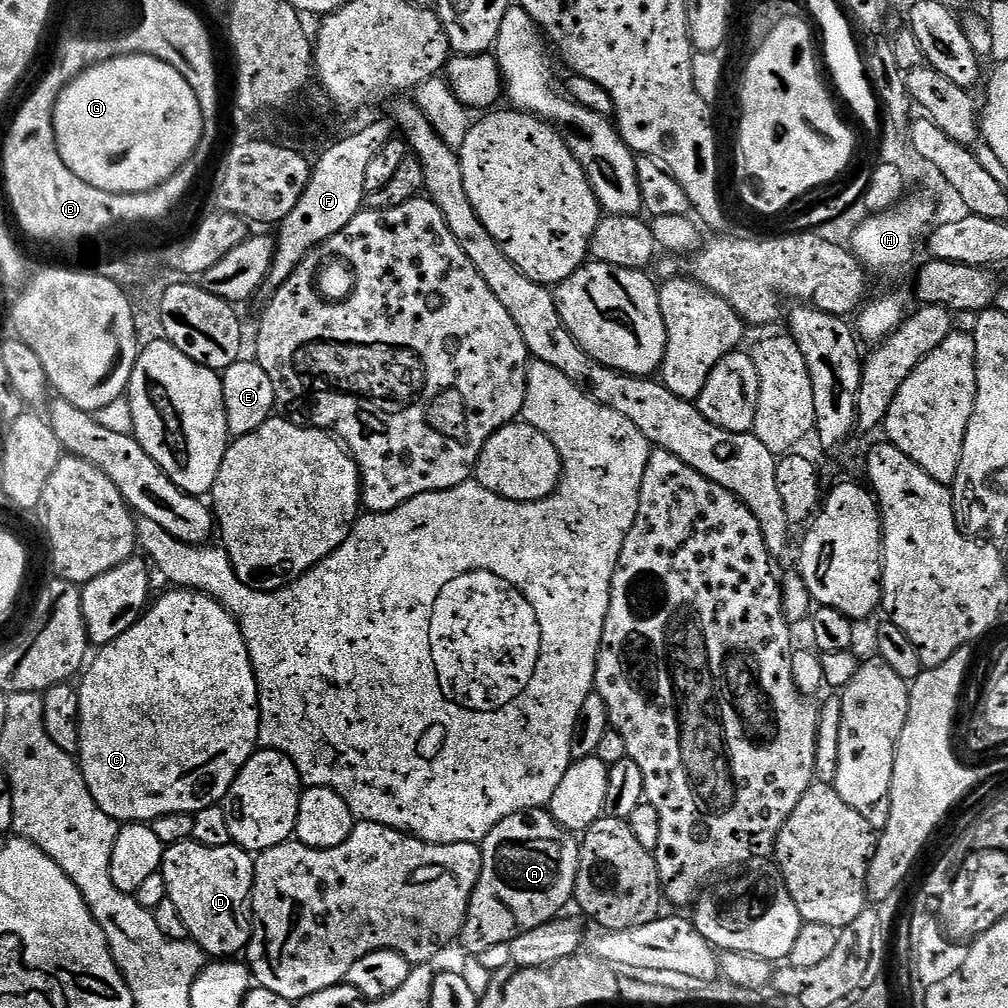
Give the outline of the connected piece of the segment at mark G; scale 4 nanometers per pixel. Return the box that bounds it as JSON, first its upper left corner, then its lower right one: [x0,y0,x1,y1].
[52,56,204,194]

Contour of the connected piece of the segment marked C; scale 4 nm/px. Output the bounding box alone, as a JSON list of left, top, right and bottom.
[78,588,260,822]

